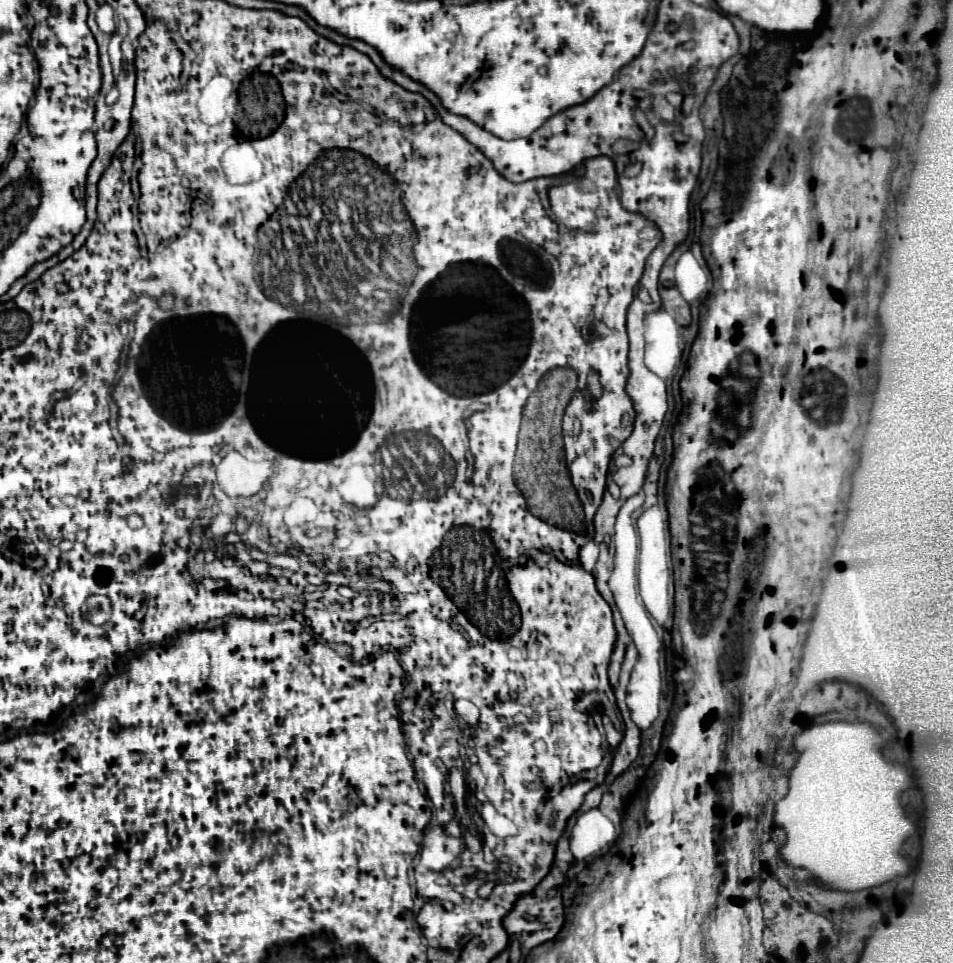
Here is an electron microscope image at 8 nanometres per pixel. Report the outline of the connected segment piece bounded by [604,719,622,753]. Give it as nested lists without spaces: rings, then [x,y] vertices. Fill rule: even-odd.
[[[604,719],[604,733],[606,733],[606,743],[608,743],[608,747],[610,747],[610,753],[612,753],[612,749],[620,743],[622,733],[610,723],[610,719]]]

